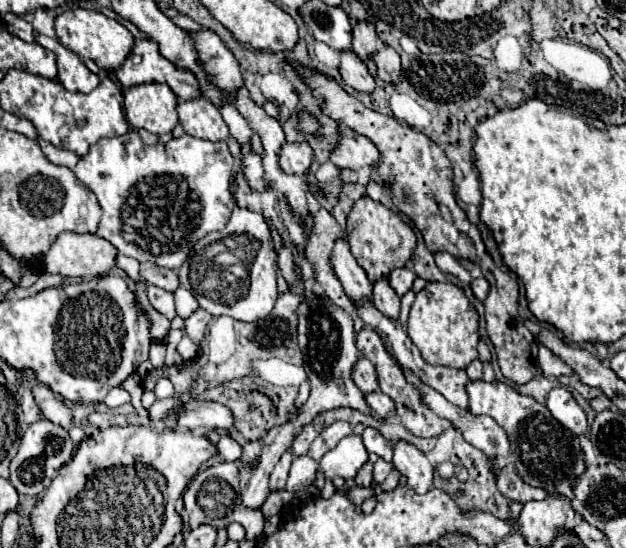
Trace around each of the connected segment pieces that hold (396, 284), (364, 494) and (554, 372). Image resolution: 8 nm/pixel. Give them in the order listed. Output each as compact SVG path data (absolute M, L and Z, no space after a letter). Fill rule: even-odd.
M408 266L396 268L396 270L390 272L390 282L392 282L392 288L396 290L398 296L404 296L412 288L414 278L416 278L416 274Z
M354 484L346 496L348 496L354 504L362 504L364 498L368 498L368 496L372 496L372 494L374 494L374 490L370 490L370 488L362 488L362 486L356 486L356 484Z
M544 344L538 346L538 366L542 368L544 376L562 376L562 374L574 374L574 370L560 360L556 354L552 354Z

